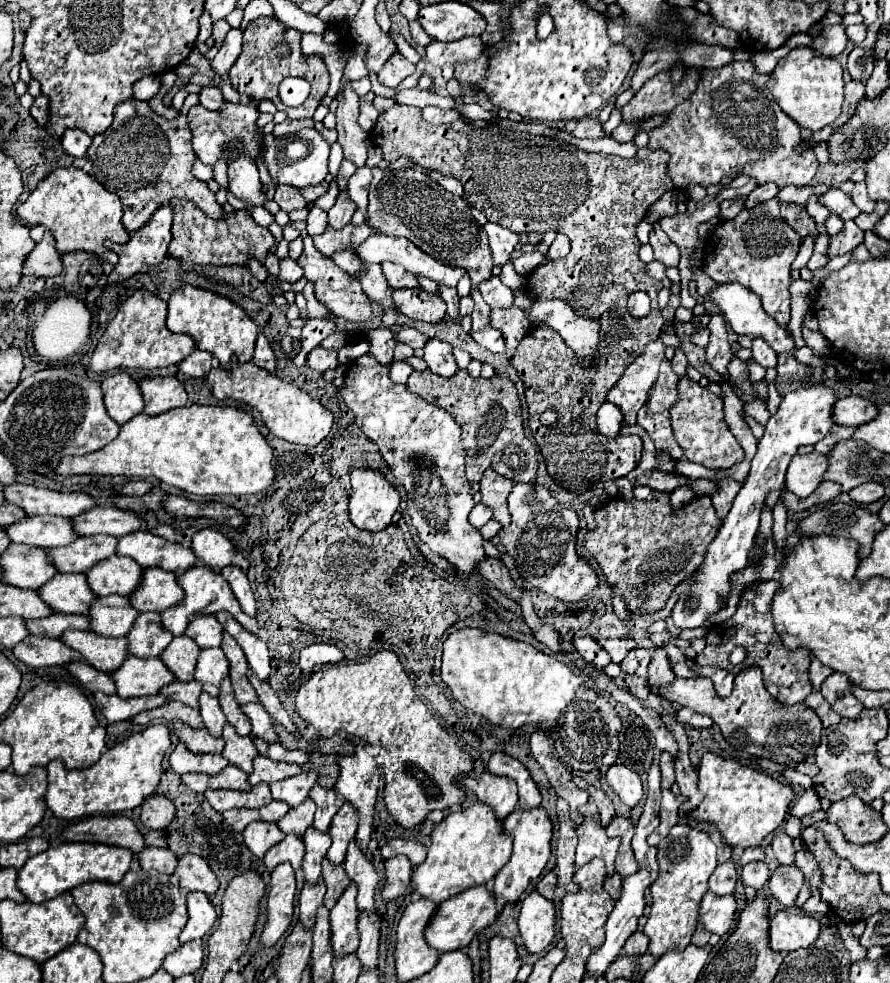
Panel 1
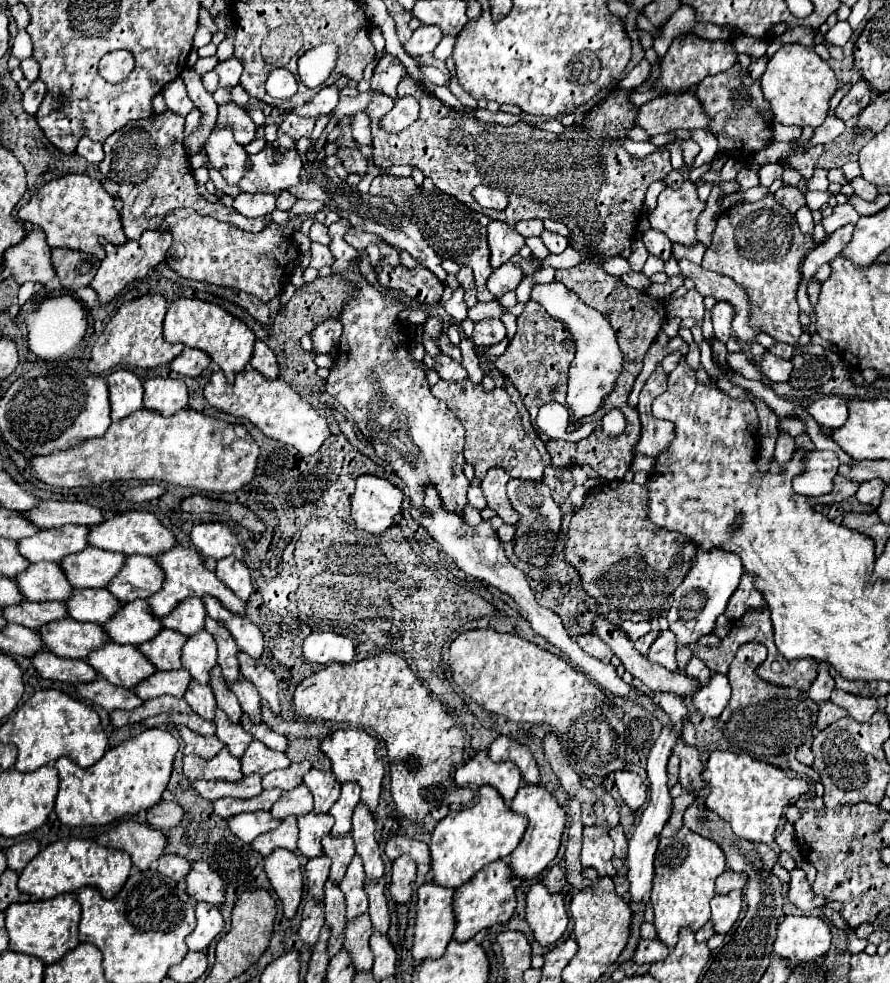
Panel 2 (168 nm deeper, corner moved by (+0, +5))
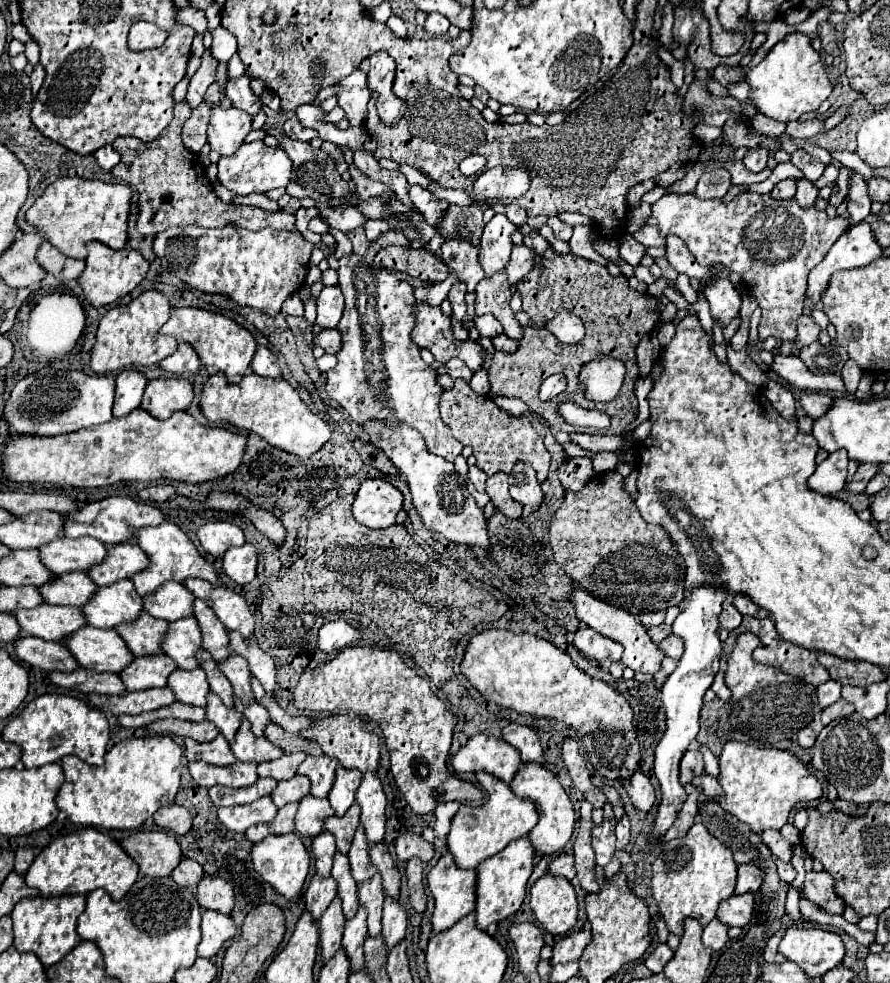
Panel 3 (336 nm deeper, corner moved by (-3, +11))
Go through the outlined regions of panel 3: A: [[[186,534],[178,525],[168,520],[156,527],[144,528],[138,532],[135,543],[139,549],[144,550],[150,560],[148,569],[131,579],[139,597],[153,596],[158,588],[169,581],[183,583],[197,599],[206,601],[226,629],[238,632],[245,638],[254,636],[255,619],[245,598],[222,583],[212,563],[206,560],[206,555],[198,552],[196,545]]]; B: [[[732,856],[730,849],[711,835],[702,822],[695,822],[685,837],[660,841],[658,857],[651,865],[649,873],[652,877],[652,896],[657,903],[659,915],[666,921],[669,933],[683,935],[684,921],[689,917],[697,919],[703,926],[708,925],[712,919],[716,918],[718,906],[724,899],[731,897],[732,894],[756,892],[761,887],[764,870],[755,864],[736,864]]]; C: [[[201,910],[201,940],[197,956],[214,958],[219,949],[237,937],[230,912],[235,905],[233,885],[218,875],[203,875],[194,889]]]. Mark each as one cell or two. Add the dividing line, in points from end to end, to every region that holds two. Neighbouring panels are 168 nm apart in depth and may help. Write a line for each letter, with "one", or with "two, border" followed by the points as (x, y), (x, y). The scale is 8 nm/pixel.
A: two, border (183, 583), (188, 578), (196, 577), (207, 580), (212, 584), (222, 584)
B: two, border (737, 864), (735, 879), (734, 893)
C: two, border (202, 909), (210, 908), (229, 914)

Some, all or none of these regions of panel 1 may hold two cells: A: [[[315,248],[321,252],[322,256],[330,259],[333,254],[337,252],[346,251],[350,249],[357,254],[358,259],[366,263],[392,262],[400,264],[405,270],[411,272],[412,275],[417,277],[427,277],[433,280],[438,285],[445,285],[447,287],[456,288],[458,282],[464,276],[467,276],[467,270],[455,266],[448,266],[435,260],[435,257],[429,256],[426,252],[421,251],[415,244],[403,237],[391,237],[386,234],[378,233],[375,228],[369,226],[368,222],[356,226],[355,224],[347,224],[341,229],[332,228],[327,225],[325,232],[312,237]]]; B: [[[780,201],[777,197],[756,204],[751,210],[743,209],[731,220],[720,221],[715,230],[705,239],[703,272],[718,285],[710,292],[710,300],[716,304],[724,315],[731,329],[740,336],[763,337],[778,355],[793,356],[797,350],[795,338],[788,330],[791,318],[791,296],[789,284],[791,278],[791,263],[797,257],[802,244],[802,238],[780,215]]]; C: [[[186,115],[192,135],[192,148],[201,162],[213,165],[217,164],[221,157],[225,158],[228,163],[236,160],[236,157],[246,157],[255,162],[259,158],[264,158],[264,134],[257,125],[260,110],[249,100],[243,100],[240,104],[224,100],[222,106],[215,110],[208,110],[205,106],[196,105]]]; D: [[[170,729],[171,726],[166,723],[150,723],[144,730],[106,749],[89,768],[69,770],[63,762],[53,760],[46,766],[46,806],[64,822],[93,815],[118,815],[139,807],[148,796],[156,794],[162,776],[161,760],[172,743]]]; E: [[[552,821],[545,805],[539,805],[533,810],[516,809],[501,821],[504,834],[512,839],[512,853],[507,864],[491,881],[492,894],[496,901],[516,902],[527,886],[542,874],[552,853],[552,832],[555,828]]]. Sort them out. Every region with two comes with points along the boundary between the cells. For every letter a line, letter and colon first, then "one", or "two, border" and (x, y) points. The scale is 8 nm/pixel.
A: two, border (378, 233), (369, 235), (356, 248), (357, 253)
B: two, border (718, 284), (737, 282), (747, 287), (760, 300), (761, 306), (780, 325), (787, 329)
C: one
D: one
E: one

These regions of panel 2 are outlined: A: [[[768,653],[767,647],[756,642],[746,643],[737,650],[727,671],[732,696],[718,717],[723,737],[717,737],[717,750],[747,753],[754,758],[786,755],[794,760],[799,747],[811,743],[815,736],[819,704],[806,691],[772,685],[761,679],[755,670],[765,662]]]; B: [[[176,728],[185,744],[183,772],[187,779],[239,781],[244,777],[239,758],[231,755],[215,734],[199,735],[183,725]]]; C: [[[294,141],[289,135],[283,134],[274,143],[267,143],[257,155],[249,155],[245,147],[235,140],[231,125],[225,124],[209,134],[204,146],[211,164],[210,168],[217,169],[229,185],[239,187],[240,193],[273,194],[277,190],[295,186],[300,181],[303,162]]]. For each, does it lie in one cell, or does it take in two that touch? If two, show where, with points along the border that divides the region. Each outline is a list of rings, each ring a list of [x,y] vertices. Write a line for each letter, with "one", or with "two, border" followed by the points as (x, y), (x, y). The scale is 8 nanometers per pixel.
A: one
B: two, border (224, 746), (210, 758), (204, 758), (193, 753), (185, 756)
C: two, border (248, 154), (246, 162), (248, 167), (236, 184)

